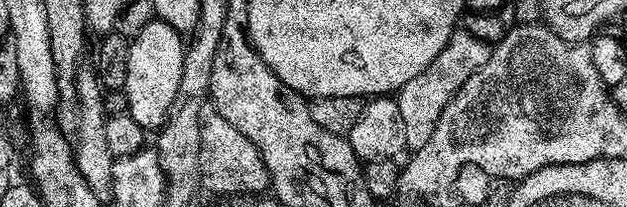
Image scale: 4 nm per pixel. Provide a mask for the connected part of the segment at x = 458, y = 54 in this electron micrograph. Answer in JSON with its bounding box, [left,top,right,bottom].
[396,29,491,152]

